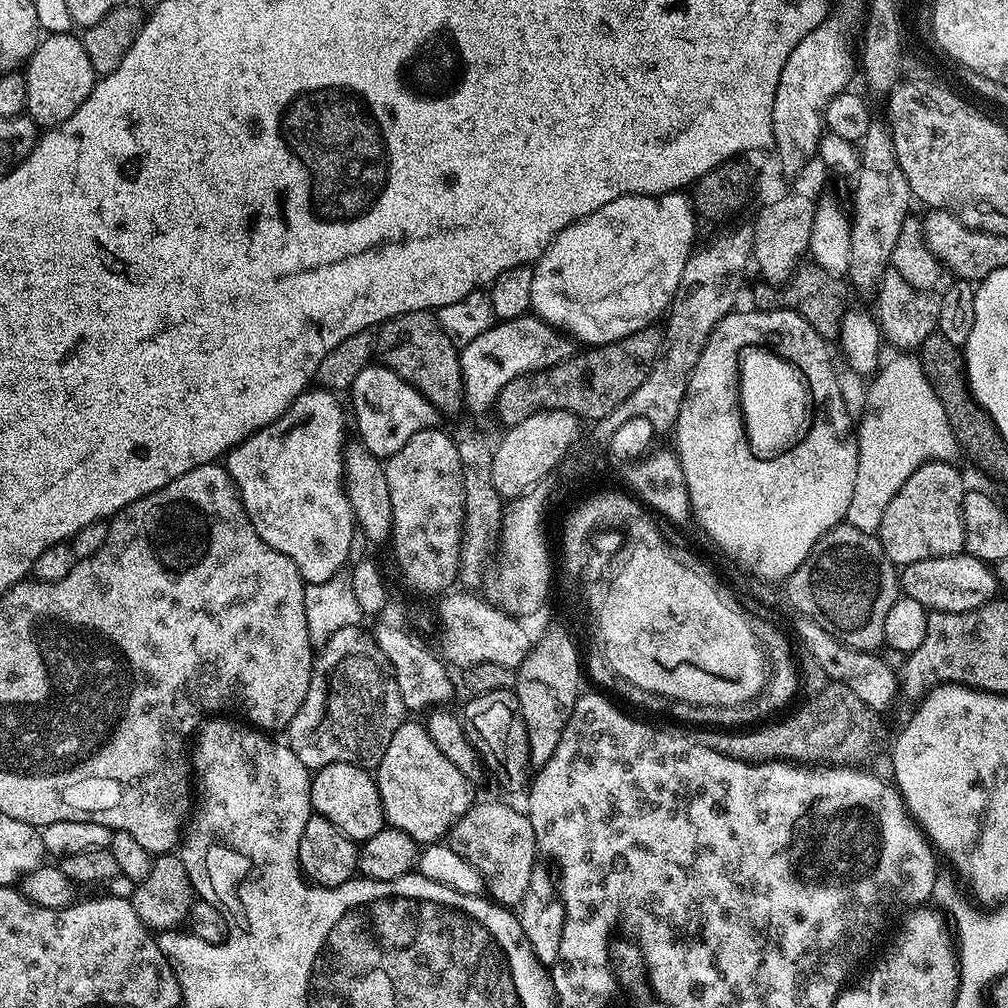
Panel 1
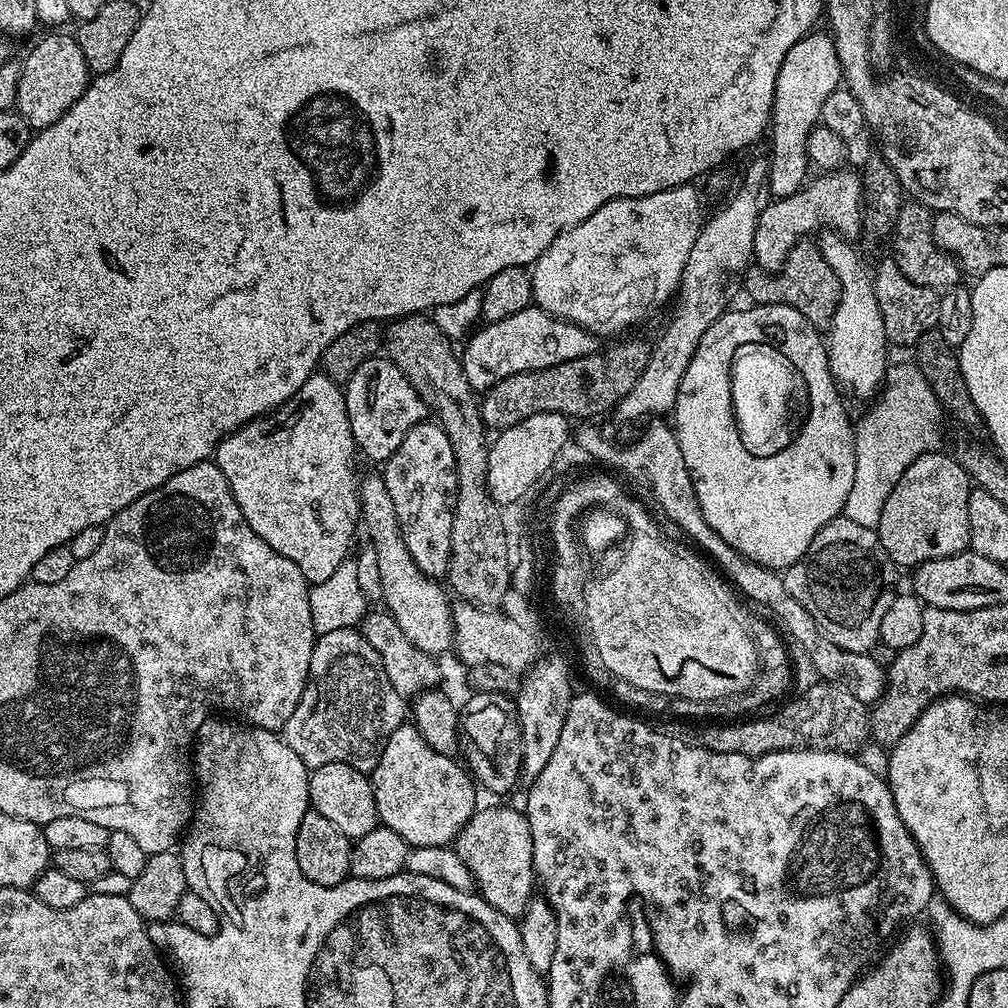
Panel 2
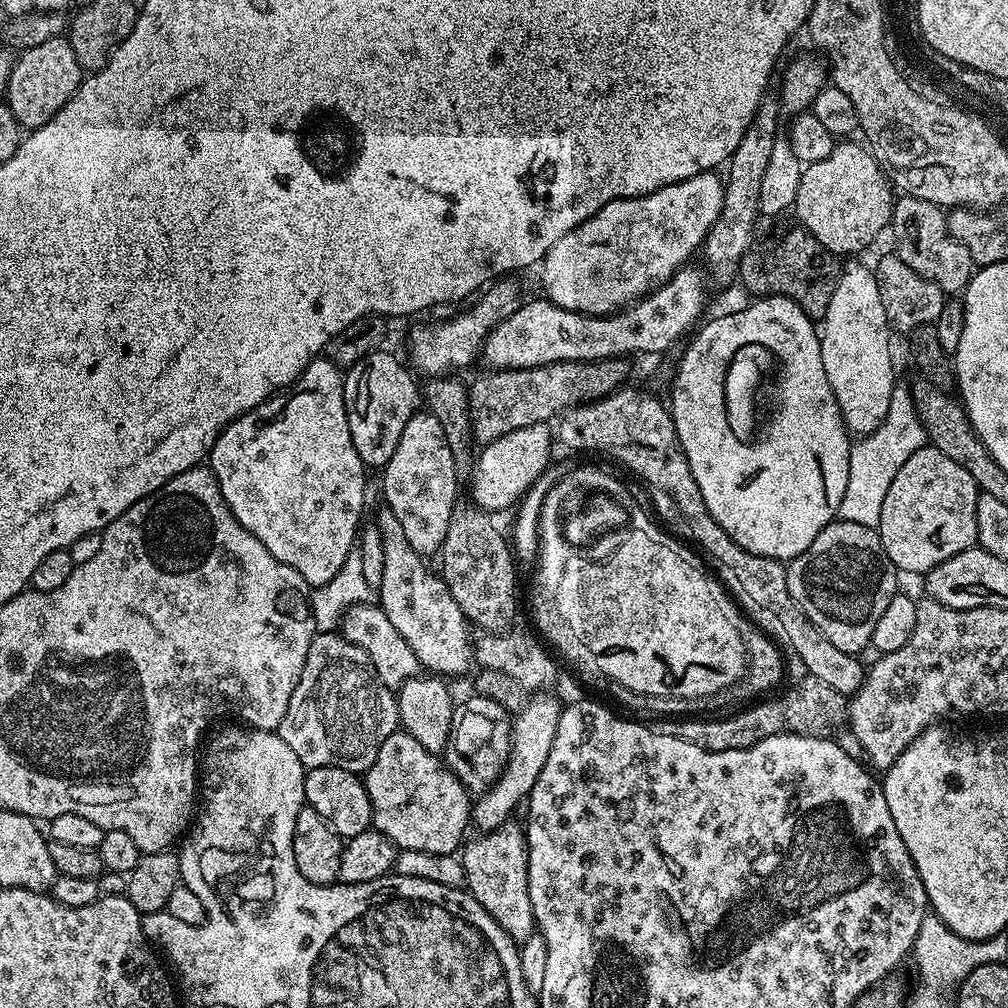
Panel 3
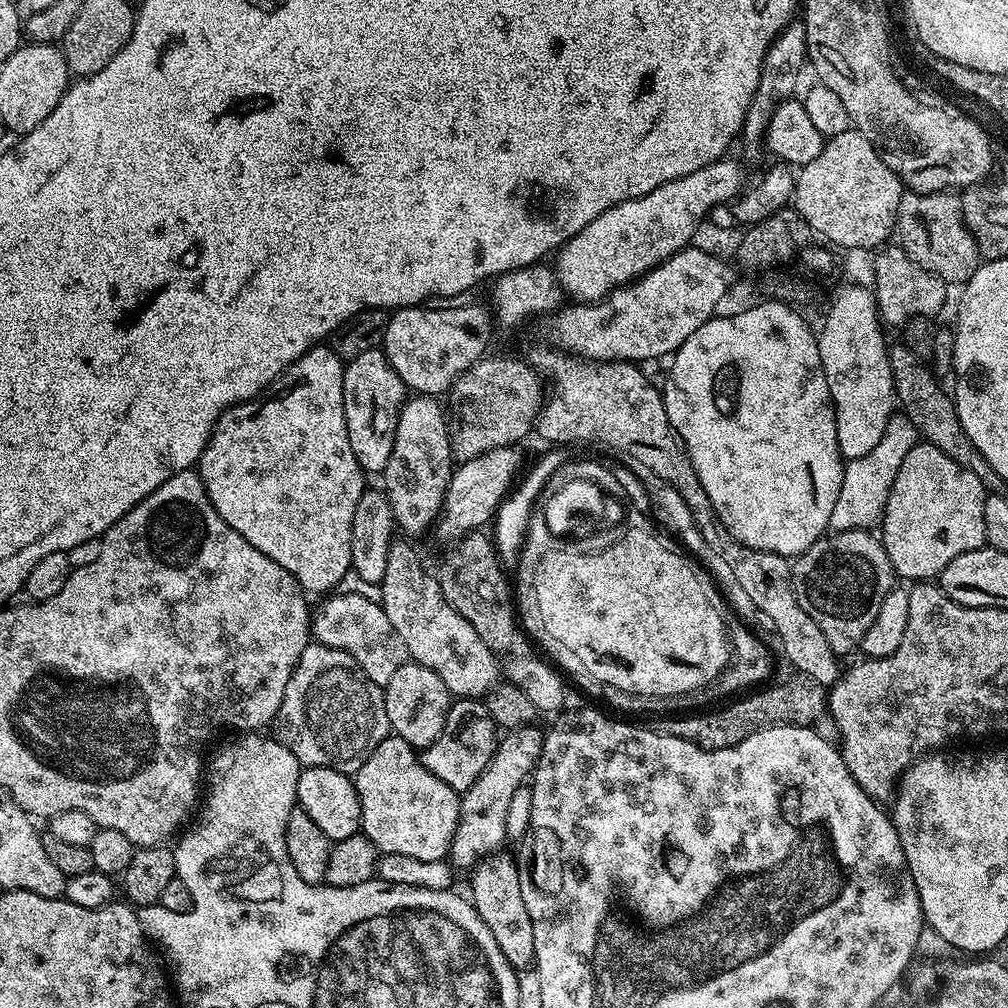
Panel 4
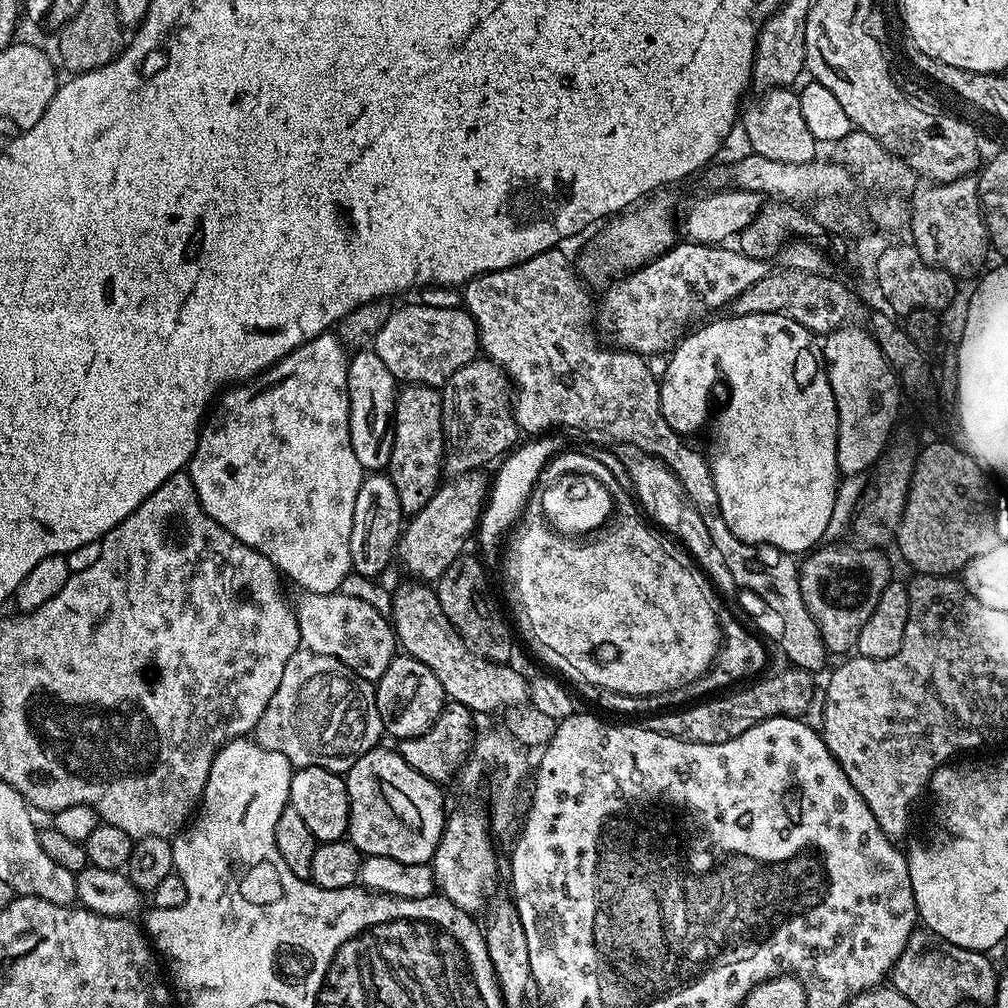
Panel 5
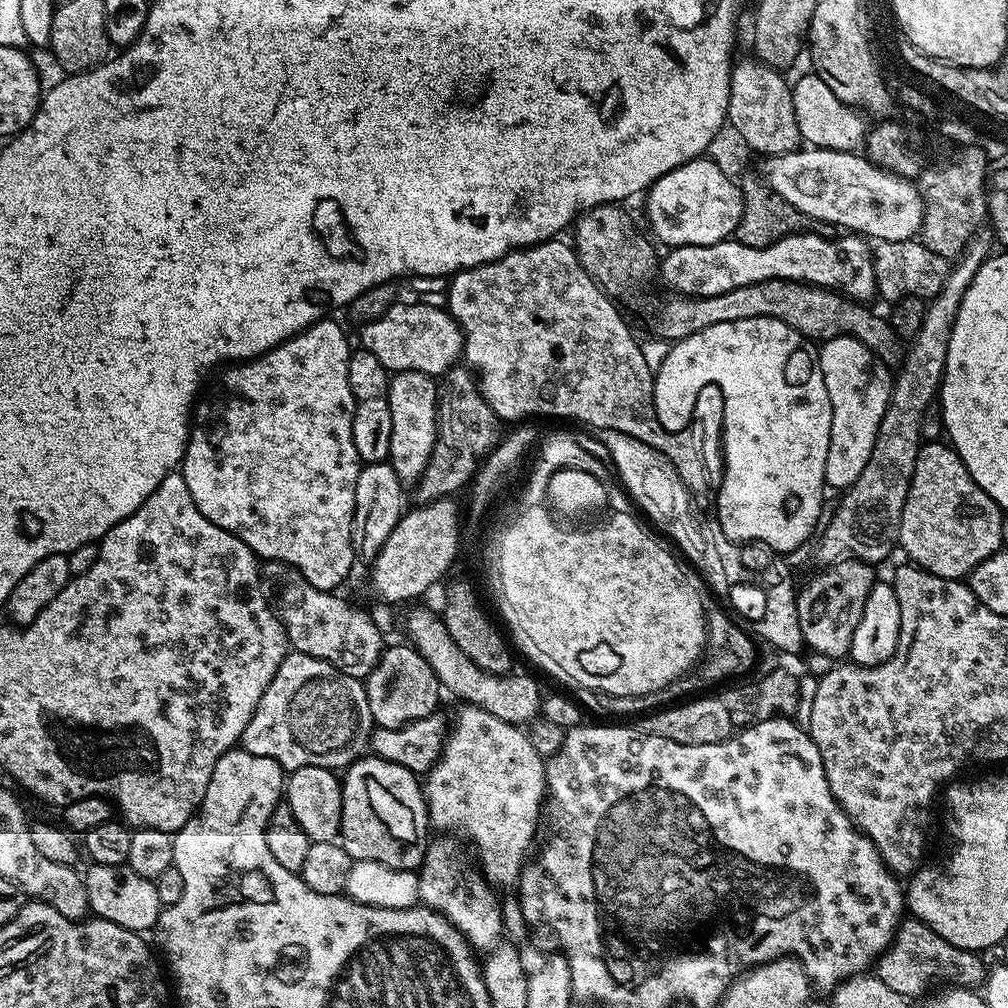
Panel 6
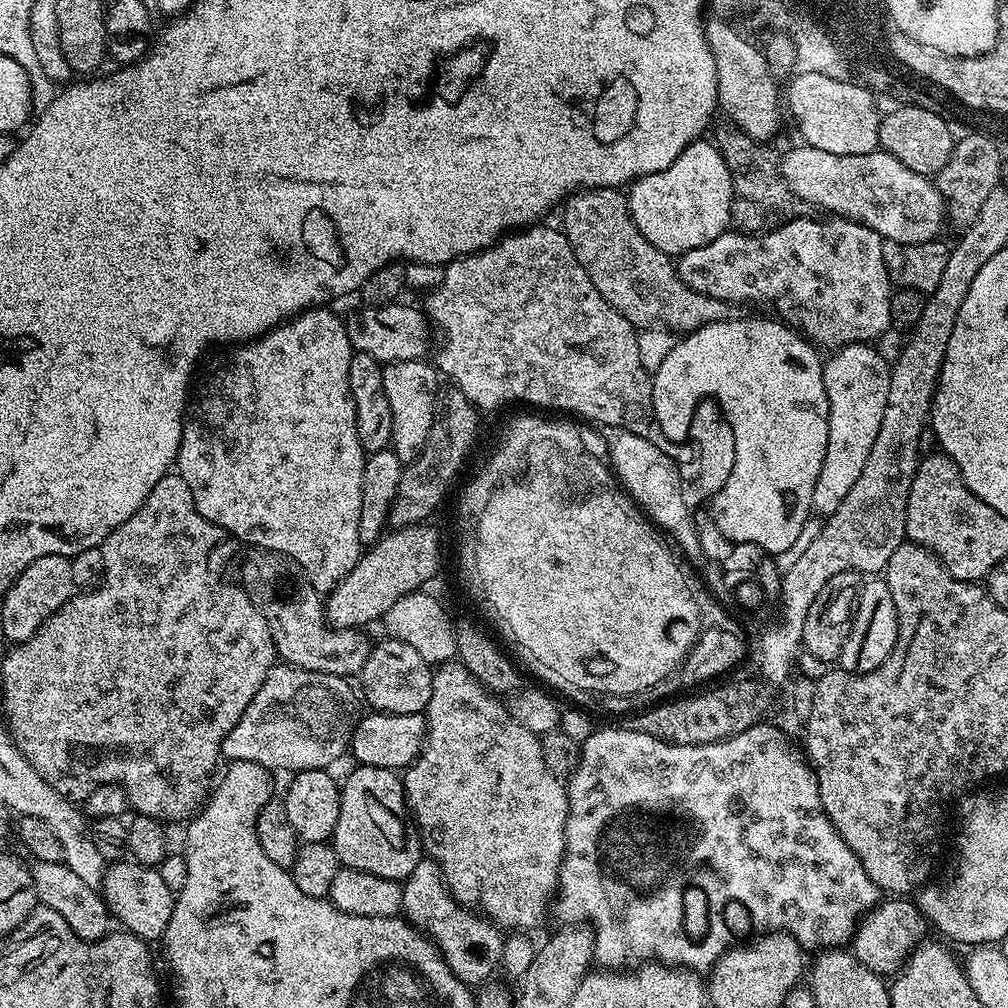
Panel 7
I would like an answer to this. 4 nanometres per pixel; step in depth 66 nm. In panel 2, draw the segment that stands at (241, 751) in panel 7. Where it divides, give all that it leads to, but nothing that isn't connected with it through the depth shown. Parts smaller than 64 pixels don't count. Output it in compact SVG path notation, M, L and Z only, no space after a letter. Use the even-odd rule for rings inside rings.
M339 628L317 635L308 685L300 707L284 723L282 738L309 770L326 766L326 762L346 762L346 766L370 774L378 766L390 734L405 720L405 697L390 686L378 650L356 628Z

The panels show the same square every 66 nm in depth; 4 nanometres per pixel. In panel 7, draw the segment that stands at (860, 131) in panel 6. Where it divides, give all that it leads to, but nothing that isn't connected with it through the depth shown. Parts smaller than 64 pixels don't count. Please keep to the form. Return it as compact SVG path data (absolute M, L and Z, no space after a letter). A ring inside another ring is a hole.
M800 70L796 77L786 84L786 108L792 111L796 119L796 128L805 145L810 148L821 148L829 154L870 154L880 148L881 109L876 109L877 97L863 83L851 84L851 79L827 77L818 71Z

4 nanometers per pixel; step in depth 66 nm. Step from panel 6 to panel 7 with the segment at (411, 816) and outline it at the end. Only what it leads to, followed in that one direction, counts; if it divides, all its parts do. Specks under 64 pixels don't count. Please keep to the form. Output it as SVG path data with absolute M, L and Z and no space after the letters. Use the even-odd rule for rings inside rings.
M362 764L353 769L342 780L338 826L334 826L330 841L332 849L345 868L403 882L422 858L420 833L409 820L404 781L390 768Z

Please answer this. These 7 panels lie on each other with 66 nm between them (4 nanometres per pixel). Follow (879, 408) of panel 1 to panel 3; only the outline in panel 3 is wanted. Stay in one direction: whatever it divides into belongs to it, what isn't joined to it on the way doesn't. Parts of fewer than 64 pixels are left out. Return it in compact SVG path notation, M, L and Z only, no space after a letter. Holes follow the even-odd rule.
M898 386L892 391L890 410L886 418L868 436L859 437L850 450L850 473L847 490L840 503L839 517L846 521L857 522L862 526L877 529L881 520L881 506L891 482L903 463L908 461L914 450L928 444L928 435L924 433L922 422L918 418L916 404L907 387Z

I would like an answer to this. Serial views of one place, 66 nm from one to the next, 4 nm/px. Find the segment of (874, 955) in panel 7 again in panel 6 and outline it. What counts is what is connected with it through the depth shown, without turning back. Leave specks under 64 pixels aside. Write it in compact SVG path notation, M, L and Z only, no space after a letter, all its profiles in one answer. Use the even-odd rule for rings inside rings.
M904 918L897 926L896 935L892 937L888 949L876 961L874 975L898 994L909 998L920 995L923 997L929 991L927 988L935 982L936 976L940 980L948 980L944 982L949 985L961 988L983 985L986 964L980 959L977 953L946 942L946 938L930 930L930 926L926 926L920 920Z

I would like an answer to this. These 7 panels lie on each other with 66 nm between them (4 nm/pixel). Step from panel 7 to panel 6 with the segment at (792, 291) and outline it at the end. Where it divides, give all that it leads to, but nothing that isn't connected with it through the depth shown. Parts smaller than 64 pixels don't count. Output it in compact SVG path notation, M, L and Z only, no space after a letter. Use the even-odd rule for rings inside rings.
M805 230L802 232L795 232L792 236L783 236L780 240L775 240L772 244L767 244L765 248L755 248L754 246L746 246L741 240L729 238L711 244L710 246L682 246L681 248L673 248L667 254L668 257L661 259L658 264L658 276L662 281L664 279L663 287L671 290L673 293L681 296L713 296L714 294L726 294L726 290L738 290L738 286L750 286L758 282L766 282L767 280L797 280L800 284L814 284L817 288L831 288L834 292L840 292L843 296L847 296L850 300L857 302L871 301L871 296L877 295L876 291L876 274L874 272L874 262L872 261L873 249L870 247L869 241L859 234L840 234L837 240L827 240L824 236L819 236L816 230Z

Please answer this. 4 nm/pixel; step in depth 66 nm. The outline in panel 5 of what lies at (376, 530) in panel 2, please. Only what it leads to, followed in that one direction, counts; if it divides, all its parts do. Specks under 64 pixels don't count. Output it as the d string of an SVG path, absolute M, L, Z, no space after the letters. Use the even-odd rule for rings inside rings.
M408 582L395 589L390 619L399 647L418 662L434 670L442 682L445 697L451 703L466 706L473 714L480 712L503 713L528 700L528 680L511 663L495 664L482 658L460 637L458 630L442 614L435 591L424 582Z

